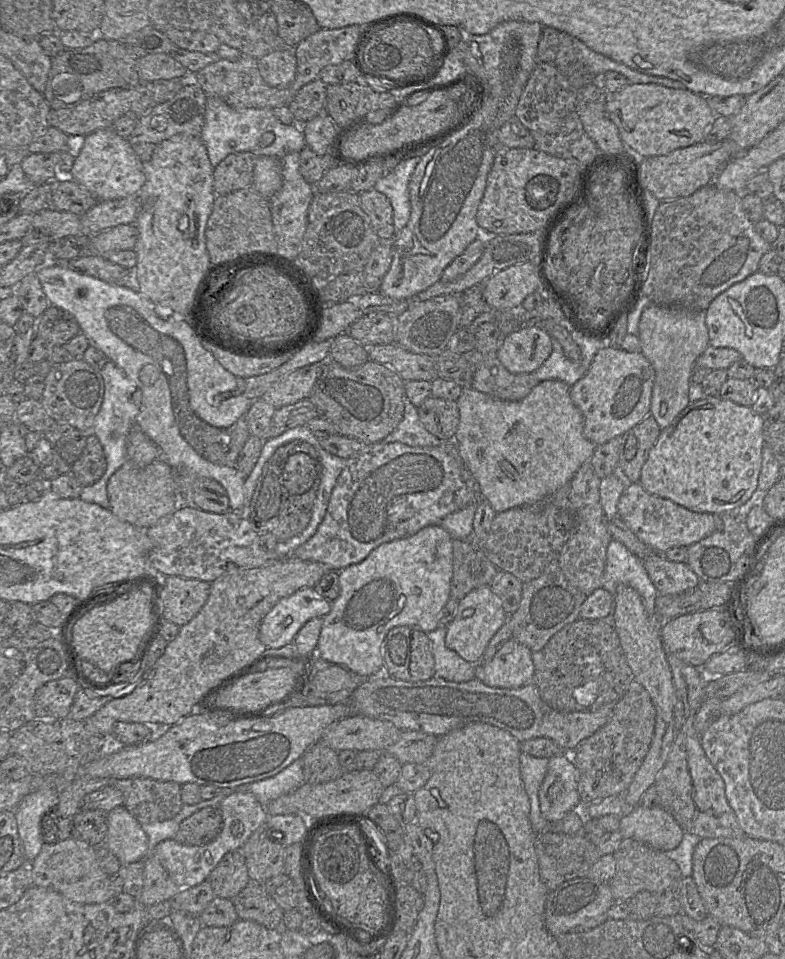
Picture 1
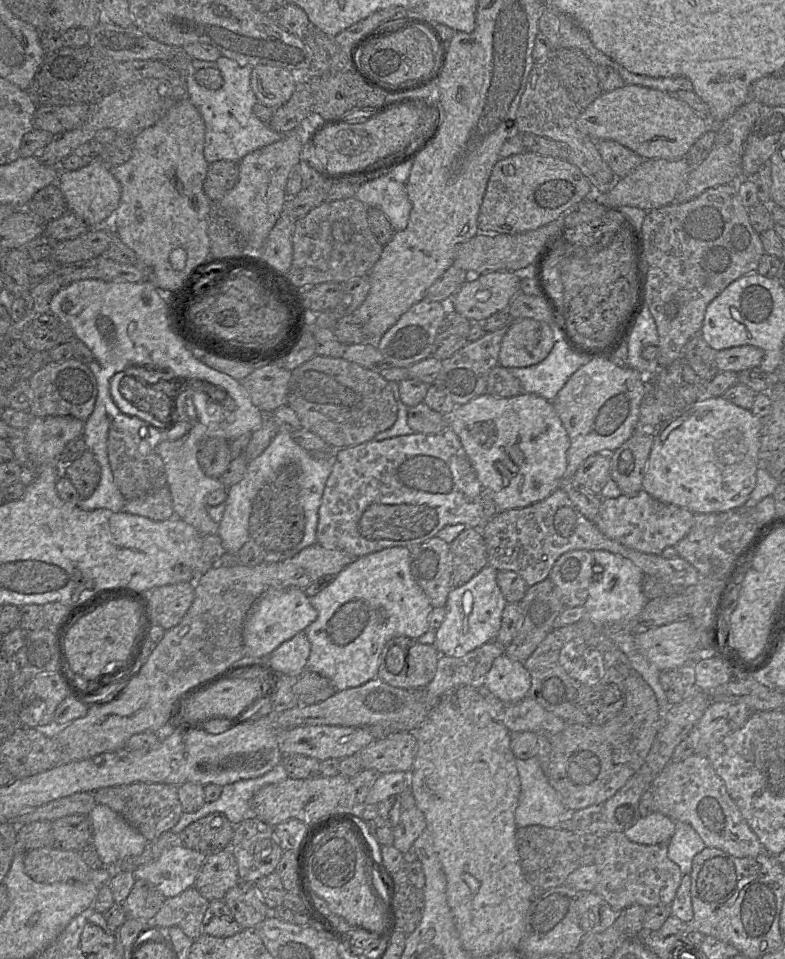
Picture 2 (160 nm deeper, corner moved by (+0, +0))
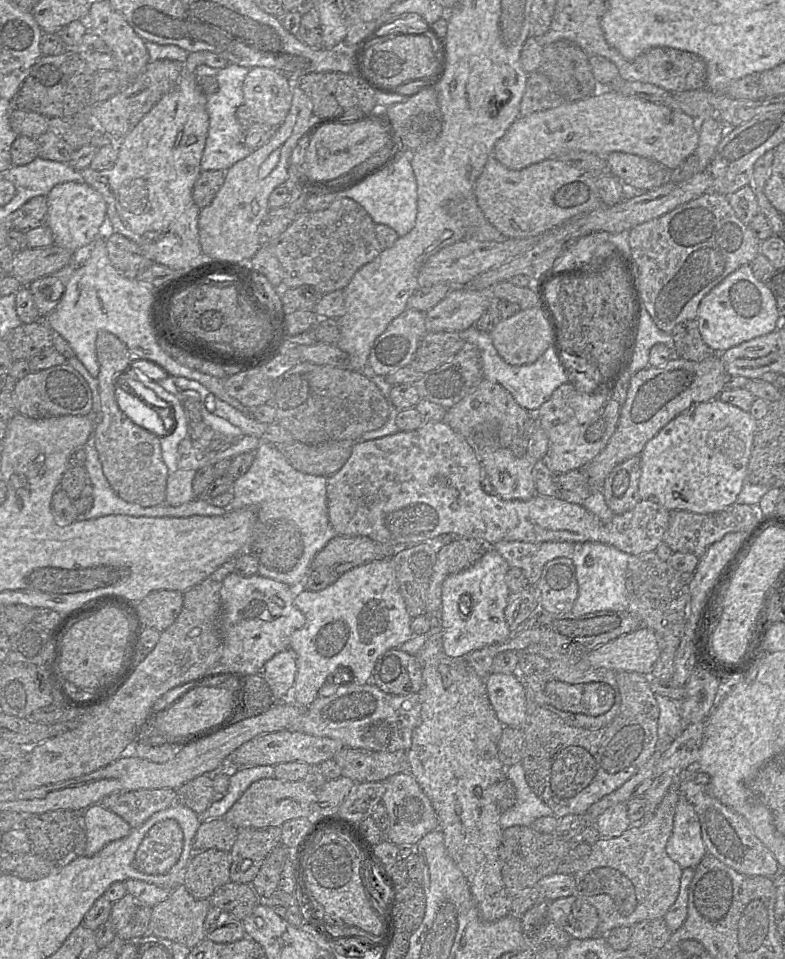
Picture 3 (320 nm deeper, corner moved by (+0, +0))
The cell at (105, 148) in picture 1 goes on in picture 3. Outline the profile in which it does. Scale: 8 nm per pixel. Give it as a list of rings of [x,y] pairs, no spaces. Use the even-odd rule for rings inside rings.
[[[65,182],[55,185],[46,198],[46,225],[52,231],[54,244],[74,254],[83,254],[97,238],[99,228],[107,216],[103,196],[85,182]]]

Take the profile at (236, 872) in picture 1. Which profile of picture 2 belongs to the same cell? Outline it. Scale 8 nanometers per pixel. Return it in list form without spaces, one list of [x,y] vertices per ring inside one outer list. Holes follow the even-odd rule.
[[[229,848],[207,856],[196,878],[194,887],[210,902],[214,900],[223,900],[226,893],[239,882],[237,862]]]

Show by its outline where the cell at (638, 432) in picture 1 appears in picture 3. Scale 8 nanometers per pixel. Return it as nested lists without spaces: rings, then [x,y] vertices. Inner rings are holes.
[[[635,455],[621,462],[609,473],[601,490],[607,506],[614,514],[625,513],[640,502],[640,476],[640,455]]]

